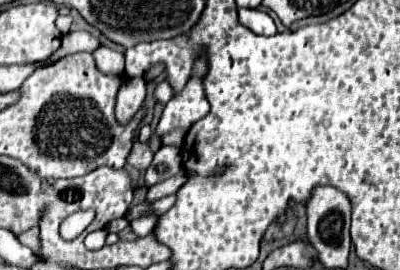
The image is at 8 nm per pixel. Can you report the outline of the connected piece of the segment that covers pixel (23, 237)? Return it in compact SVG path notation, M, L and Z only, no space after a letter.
M31 228L31 230L27 230L27 232L23 232L23 234L19 234L17 236L17 240L21 242L21 244L25 244L25 246L29 246L33 252L39 252L39 230L37 228Z

